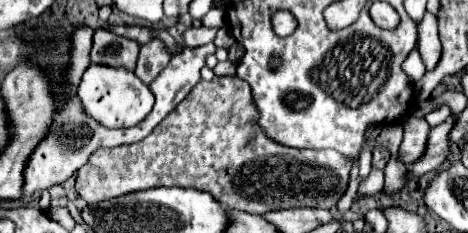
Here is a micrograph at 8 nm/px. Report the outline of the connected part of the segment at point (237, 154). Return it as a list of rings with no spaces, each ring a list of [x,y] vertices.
[[[236,76],[214,78],[212,82],[198,82],[190,96],[186,96],[170,114],[164,118],[154,132],[128,146],[116,148],[98,148],[88,164],[80,168],[76,190],[82,200],[88,204],[98,204],[108,198],[124,196],[128,192],[158,188],[158,186],[192,186],[196,190],[210,192],[224,208],[244,210],[250,214],[266,214],[272,210],[284,208],[324,208],[334,210],[338,200],[348,188],[350,168],[354,166],[350,158],[336,150],[296,150],[282,148],[274,140],[264,136],[264,130],[258,126],[260,112],[252,100],[252,90],[246,82]]]

